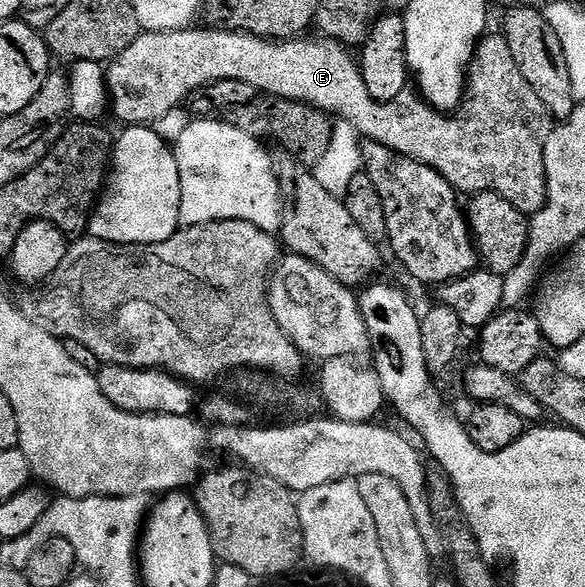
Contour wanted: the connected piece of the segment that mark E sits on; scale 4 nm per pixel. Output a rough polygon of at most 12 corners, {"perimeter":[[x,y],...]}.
{"perimeter":[[143,31],[108,104],[153,126],[217,80],[310,104],[459,193],[546,205],[555,121],[505,35],[447,115],[383,104],[339,40]]}

